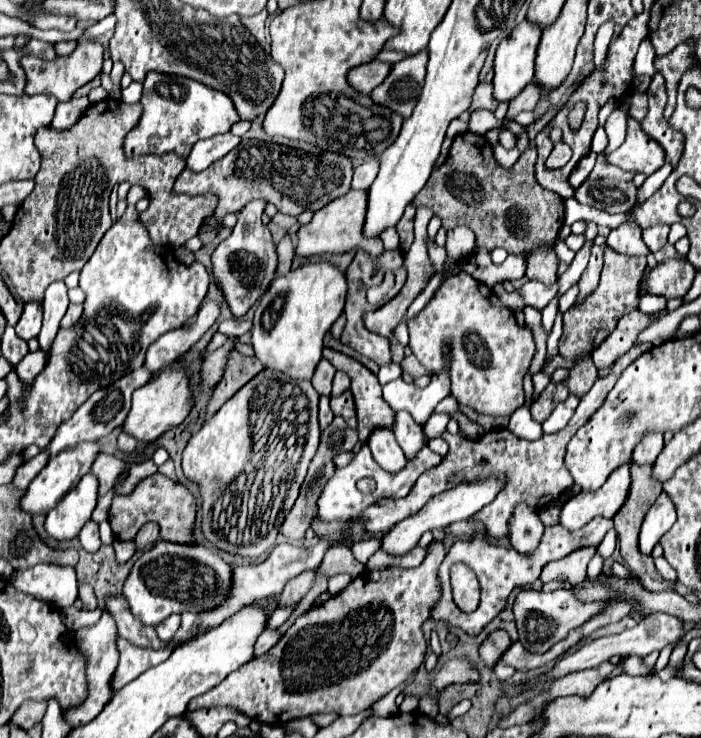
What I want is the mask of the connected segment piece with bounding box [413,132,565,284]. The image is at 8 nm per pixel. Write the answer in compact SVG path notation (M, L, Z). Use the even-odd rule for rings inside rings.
M473 132L459 134L453 140L447 162L433 172L429 184L425 184L425 188L417 194L417 200L413 200L413 204L433 208L435 216L443 220L443 228L447 230L457 224L469 224L469 228L473 228L477 236L477 244L487 250L505 248L509 254L529 254L529 258L525 260L525 276L529 280L541 280L543 284L555 284L559 258L555 254L555 246L549 244L553 244L563 226L565 208L561 196L541 188L535 182L535 160L537 150L533 144L529 144L529 148L521 152L519 160L511 168L503 168L497 164L493 148L485 140L485 136L477 136ZM511 208L517 208L521 214L517 226L509 226ZM527 212L529 232L523 236L523 216Z

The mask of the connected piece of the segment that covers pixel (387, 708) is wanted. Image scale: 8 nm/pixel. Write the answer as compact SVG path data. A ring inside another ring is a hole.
M393 690L393 692L389 692L385 698L381 698L379 702L375 702L375 704L371 706L371 708L375 710L375 716L389 716L389 714L393 714L393 712L397 710L395 698L397 698L397 692Z

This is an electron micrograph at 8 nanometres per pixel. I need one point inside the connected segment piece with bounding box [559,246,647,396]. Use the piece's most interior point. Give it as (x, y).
(585, 326)

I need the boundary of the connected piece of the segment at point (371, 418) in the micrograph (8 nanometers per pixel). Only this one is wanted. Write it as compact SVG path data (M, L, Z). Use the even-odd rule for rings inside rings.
M325 348L323 358L329 360L337 370L347 372L347 376L351 378L351 392L355 398L357 420L359 420L359 426L357 426L359 442L367 444L373 428L393 428L395 412L383 400L381 384L377 382L377 376L357 360L343 356L335 350Z

